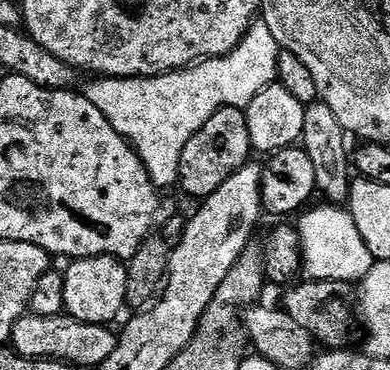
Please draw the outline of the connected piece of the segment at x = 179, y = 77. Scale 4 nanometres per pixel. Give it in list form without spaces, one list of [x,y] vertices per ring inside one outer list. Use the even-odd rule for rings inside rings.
[[[261,19],[255,20],[254,24],[240,39],[240,43],[228,55],[223,57],[207,57],[197,65],[188,65],[185,69],[175,69],[173,73],[161,73],[159,77],[104,77],[99,76],[84,89],[84,95],[96,111],[103,113],[116,127],[116,131],[129,145],[138,152],[138,157],[144,163],[148,175],[152,179],[155,189],[165,191],[179,184],[180,155],[184,155],[184,147],[188,147],[188,139],[216,115],[221,109],[241,109],[260,95],[269,85],[275,84],[278,79],[278,44],[272,36],[272,31]]]

